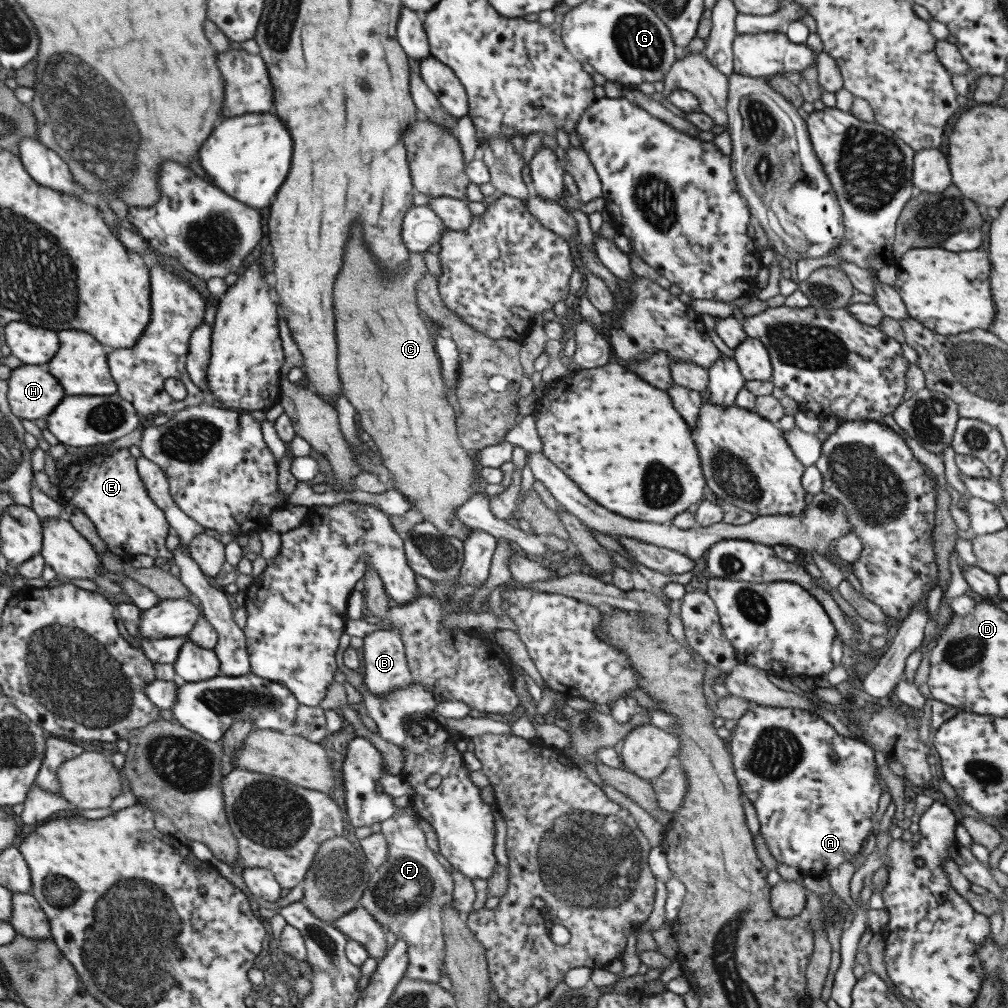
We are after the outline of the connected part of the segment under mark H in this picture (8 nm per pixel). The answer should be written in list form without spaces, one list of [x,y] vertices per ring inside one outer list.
[[[21,364],[11,369],[7,386],[8,407],[18,419],[34,421],[47,416],[63,398],[57,380],[39,366]]]

